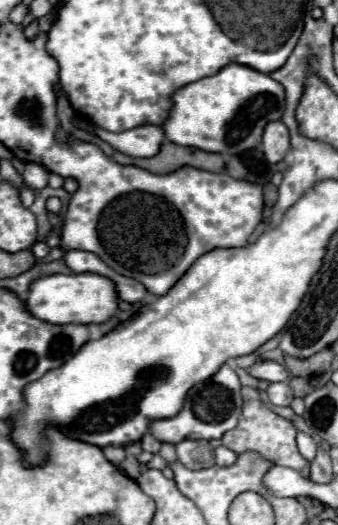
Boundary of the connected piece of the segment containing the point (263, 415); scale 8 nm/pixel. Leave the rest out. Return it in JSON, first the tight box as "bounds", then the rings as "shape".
{"bounds":[222,387,310,477],"shape":[[[244,387],[242,389],[242,397],[244,397],[244,409],[242,409],[242,417],[236,429],[228,431],[222,437],[222,445],[232,449],[236,455],[242,455],[246,451],[256,451],[260,457],[268,459],[274,465],[280,465],[294,470],[300,471],[304,477],[310,477],[310,463],[298,453],[296,447],[296,427],[292,425],[292,421],[276,415],[272,409],[268,409],[260,397],[258,391],[252,387]]]}

